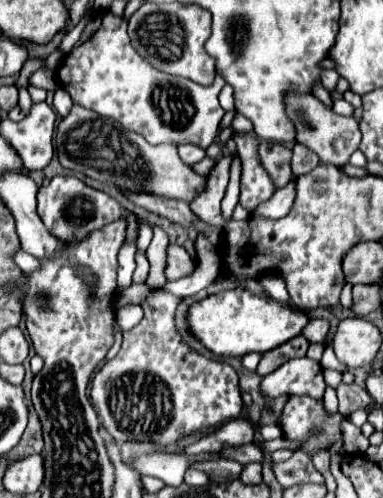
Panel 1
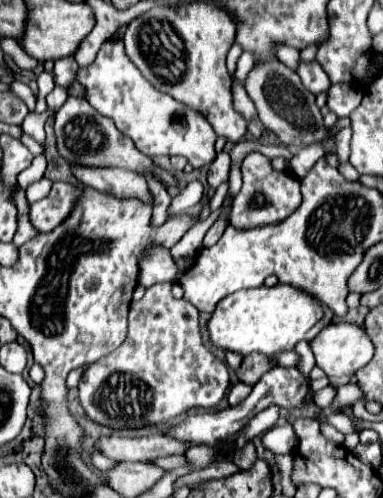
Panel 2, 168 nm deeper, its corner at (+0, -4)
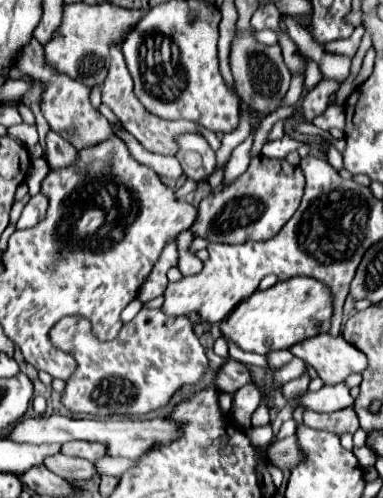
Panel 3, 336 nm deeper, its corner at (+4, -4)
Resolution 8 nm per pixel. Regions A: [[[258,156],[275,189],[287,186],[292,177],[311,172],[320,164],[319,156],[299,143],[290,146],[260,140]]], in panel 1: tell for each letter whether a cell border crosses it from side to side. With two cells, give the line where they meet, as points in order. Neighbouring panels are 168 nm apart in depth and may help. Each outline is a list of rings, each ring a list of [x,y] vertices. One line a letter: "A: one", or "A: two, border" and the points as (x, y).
A: two, border (291, 146), (290, 165), (291, 173), (294, 176)

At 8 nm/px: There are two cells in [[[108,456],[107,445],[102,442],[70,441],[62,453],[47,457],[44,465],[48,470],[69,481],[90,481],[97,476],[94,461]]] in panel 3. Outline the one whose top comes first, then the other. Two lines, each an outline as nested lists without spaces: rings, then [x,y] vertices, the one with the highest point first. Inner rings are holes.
[[[70,441],[63,446],[62,453],[89,461],[99,461],[108,456],[107,445],[91,441]]]
[[[64,453],[47,457],[44,465],[48,470],[69,481],[90,481],[97,476],[94,461],[89,461],[81,457],[66,455]]]

